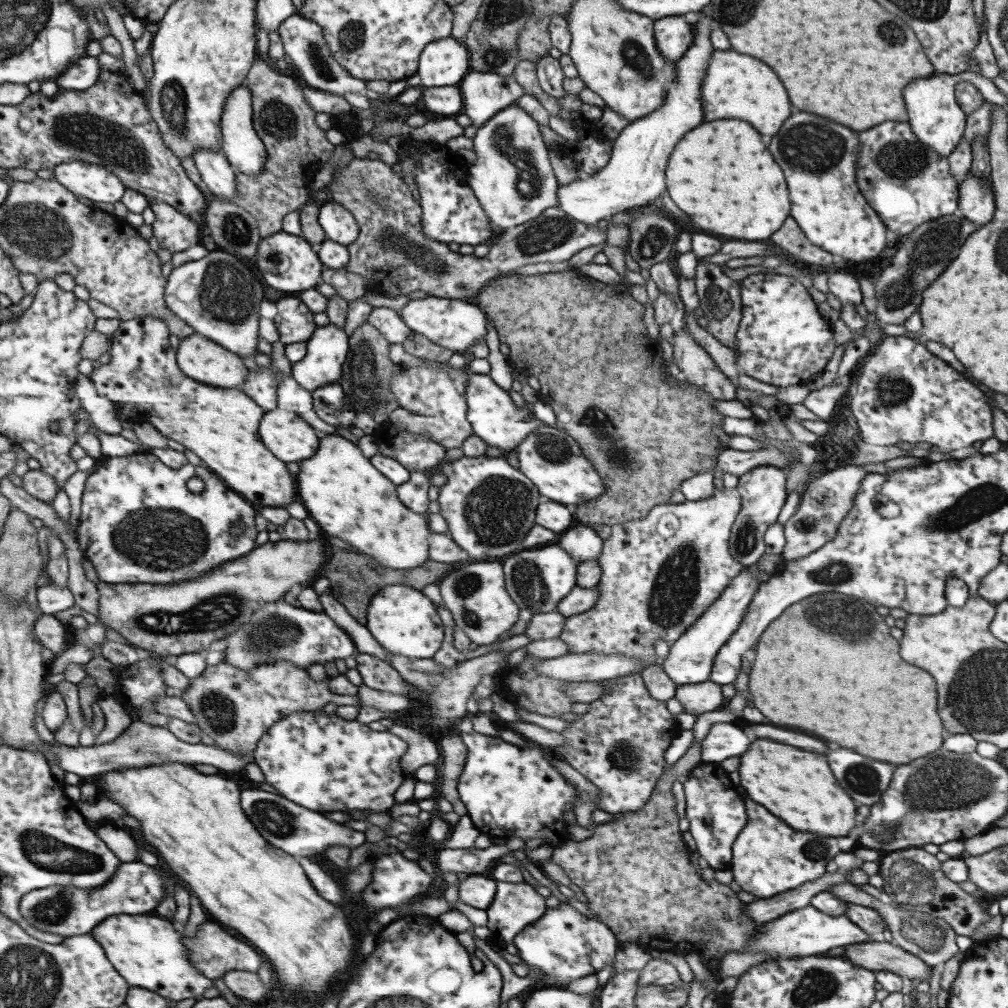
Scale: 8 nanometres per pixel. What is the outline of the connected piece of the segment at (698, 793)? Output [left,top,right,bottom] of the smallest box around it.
[682,761,745,870]

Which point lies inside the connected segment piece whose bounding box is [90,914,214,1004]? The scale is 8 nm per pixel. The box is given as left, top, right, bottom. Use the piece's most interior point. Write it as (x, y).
(144, 950)

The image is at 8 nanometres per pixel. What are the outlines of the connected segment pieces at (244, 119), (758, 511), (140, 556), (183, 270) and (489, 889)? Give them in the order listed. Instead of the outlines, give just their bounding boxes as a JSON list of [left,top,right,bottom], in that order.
[[219,85,266,177],[728,466,786,566],[73,452,255,585],[164,251,263,358],[458,874,496,910]]

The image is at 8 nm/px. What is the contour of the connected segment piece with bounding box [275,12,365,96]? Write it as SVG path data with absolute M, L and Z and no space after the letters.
M295 12L288 16L275 31L281 40L285 56L295 65L295 69L297 68L298 79L304 86L339 96L353 92L360 94L365 92L364 82L351 77L341 66L337 65L335 59L331 58L327 43L323 41L321 27L315 22Z

